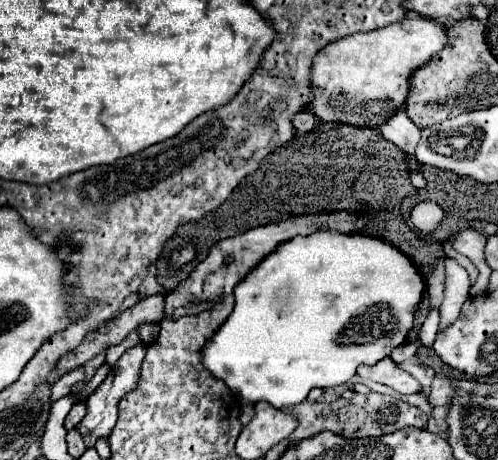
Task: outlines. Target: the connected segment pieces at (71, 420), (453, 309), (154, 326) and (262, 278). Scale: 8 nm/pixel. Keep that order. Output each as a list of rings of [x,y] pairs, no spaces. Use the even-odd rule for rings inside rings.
[[[79,403],[79,405],[73,405],[67,419],[65,419],[65,427],[67,430],[74,428],[85,417],[87,412],[85,403]]]
[[[447,259],[445,269],[447,269],[445,299],[441,305],[439,329],[445,329],[447,323],[453,323],[453,317],[459,315],[461,305],[469,299],[469,289],[471,289],[471,281],[469,281],[467,271],[455,259]]]
[[[159,323],[143,324],[138,329],[138,334],[142,342],[148,343],[152,338],[156,338],[160,331]]]
[[[317,231],[309,237],[299,235],[297,239],[291,239],[289,243],[281,243],[281,247],[277,247],[277,251],[269,259],[263,259],[235,287],[235,309],[231,311],[229,319],[215,331],[215,335],[201,349],[201,363],[213,377],[223,379],[223,383],[233,393],[237,393],[241,397],[241,403],[257,405],[257,403],[265,401],[265,403],[273,405],[275,409],[293,407],[293,405],[301,403],[313,387],[327,389],[327,387],[347,383],[355,375],[355,369],[361,363],[373,365],[379,359],[391,355],[391,351],[405,341],[409,329],[413,327],[413,313],[417,309],[417,303],[421,301],[421,295],[423,295],[423,279],[421,279],[419,271],[413,267],[413,263],[409,263],[409,259],[405,259],[405,255],[401,255],[399,251],[395,251],[395,247],[389,247],[381,239],[369,239],[369,237],[363,237],[357,233],[345,235],[345,233],[333,233],[333,231]]]

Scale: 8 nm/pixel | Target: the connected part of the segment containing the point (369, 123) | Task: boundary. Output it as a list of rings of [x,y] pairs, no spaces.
[[[421,15],[329,43],[313,61],[311,83],[315,97],[311,111],[319,115],[321,121],[337,121],[353,127],[381,127],[405,107],[413,73],[447,45],[447,27],[437,19]]]

